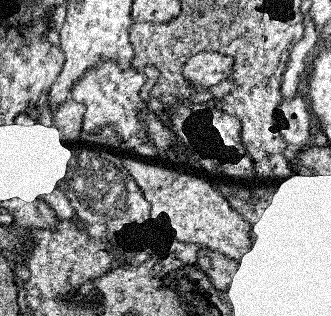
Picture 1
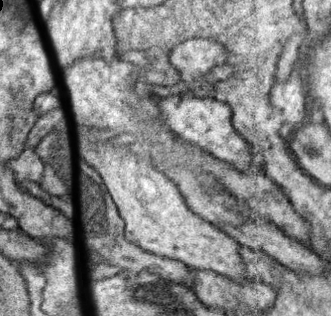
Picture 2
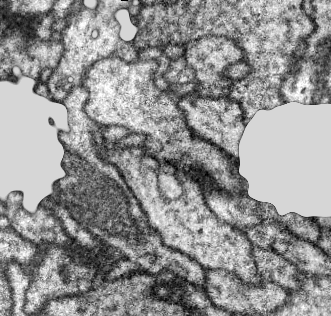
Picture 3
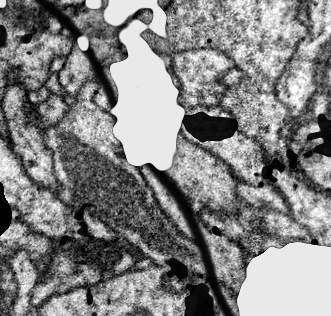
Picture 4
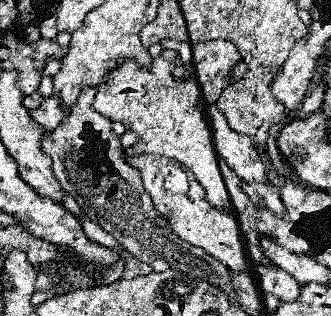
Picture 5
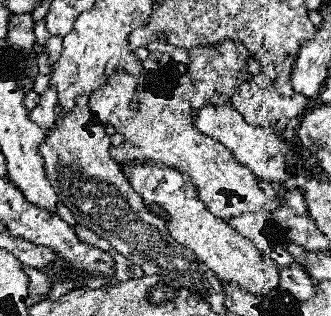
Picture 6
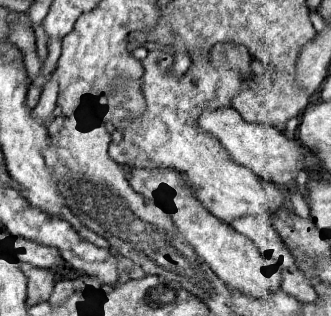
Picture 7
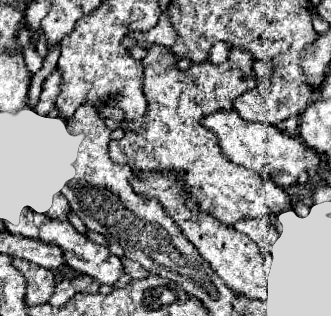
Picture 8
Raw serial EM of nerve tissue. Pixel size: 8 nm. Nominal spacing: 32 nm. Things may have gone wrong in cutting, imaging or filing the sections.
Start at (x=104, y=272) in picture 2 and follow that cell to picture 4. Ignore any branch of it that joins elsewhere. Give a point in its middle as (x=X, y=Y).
(x=126, y=261)

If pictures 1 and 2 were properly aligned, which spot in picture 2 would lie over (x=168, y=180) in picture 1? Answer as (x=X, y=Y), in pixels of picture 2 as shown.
(x=142, y=200)

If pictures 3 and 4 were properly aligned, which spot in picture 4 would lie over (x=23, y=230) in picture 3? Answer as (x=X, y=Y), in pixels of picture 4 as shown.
(x=34, y=222)

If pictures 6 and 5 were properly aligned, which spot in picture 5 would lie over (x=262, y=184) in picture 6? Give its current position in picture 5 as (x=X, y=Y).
(x=249, y=188)

